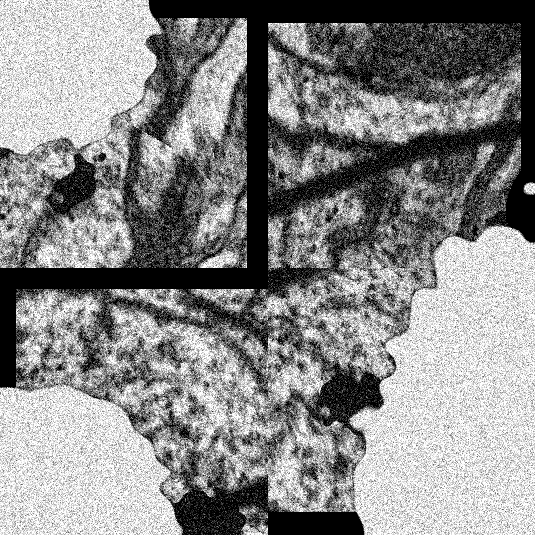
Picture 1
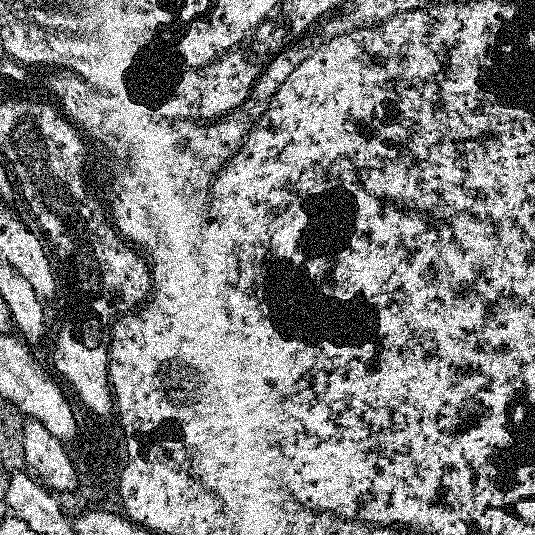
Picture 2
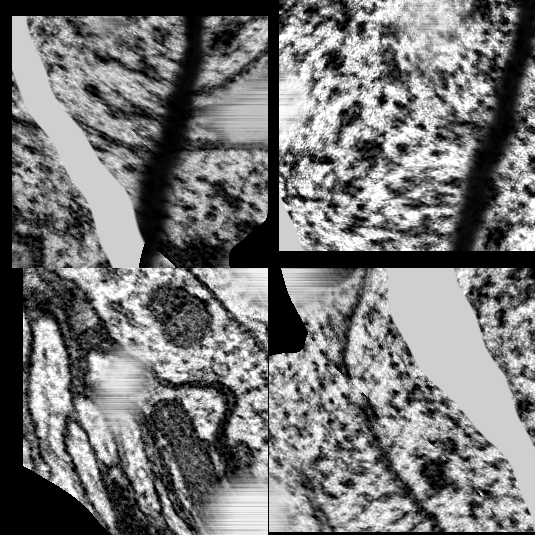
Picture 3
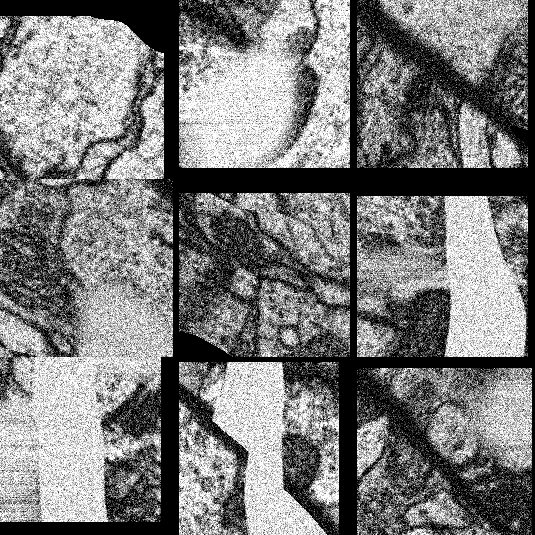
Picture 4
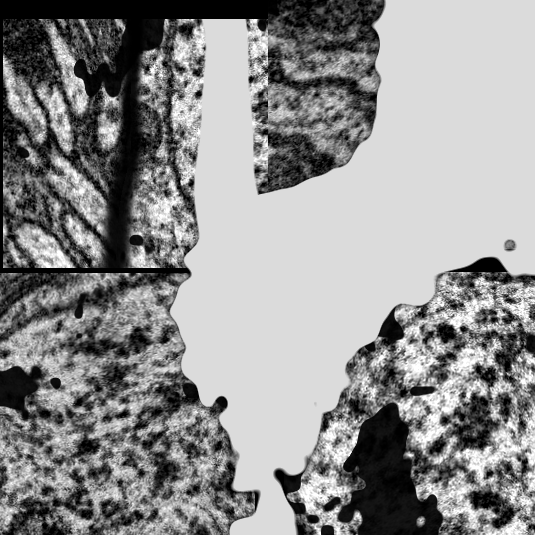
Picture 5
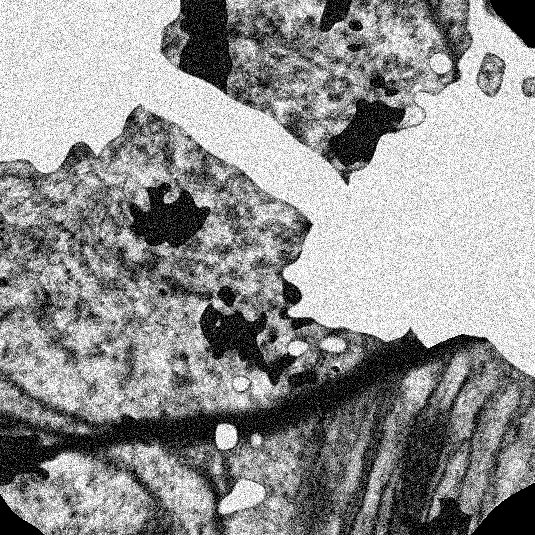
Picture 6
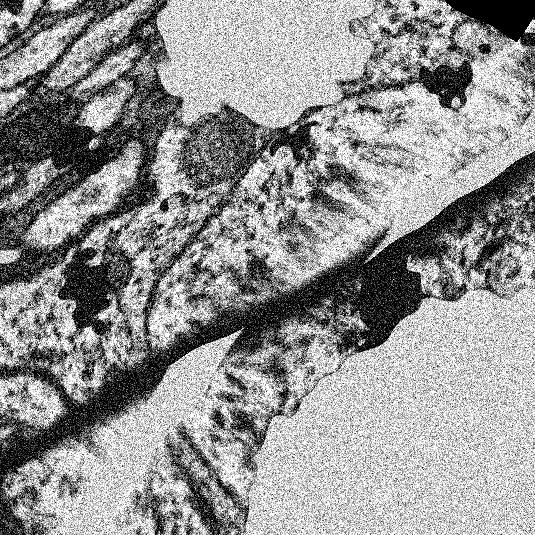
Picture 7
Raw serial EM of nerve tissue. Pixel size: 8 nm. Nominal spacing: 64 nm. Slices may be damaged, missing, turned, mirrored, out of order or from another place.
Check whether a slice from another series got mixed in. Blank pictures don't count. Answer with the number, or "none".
4

